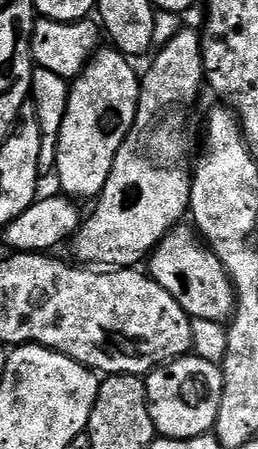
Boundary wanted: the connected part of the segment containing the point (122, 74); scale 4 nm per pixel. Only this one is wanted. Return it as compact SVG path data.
M99 48L92 56L91 62L84 68L83 74L73 80L69 88L66 115L62 121L59 143L54 152L58 181L62 187L60 189L67 196L78 201L92 197L93 199L99 198L106 181L109 179L114 157L133 129L137 117L137 107L140 104L139 72L130 65L131 60L127 56L121 54L117 48L109 48Z

